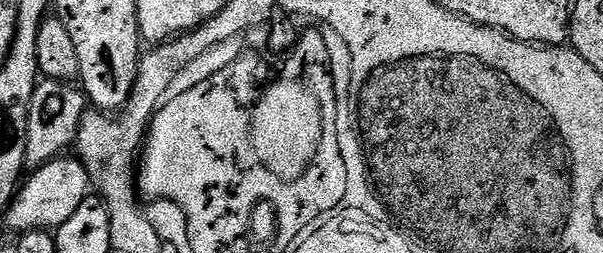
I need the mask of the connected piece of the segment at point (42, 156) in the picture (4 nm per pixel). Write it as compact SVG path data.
M42 79L31 98L31 110L27 118L27 154L26 165L36 170L49 160L55 160L66 151L65 148L77 138L77 128L87 111L87 97L76 83L67 80Z

